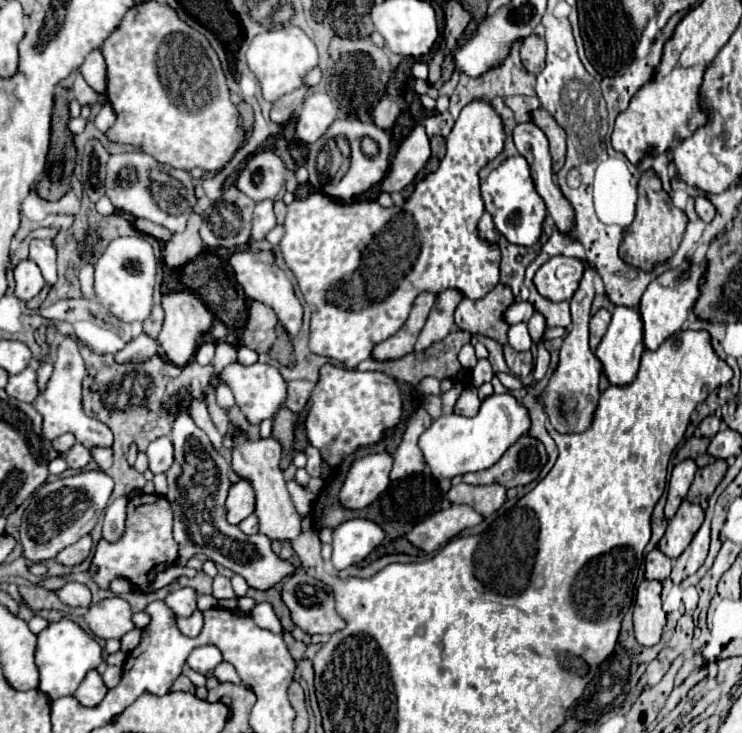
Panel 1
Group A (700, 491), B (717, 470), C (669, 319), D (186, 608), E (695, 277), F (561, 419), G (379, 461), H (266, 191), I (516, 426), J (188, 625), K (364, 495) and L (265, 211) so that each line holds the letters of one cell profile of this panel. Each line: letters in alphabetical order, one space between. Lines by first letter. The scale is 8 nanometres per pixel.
A B
C E
D
F
G K
H
I
J
L

